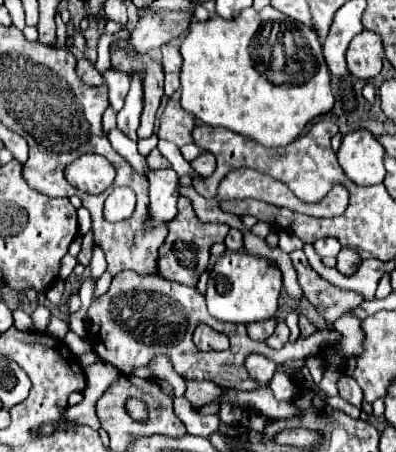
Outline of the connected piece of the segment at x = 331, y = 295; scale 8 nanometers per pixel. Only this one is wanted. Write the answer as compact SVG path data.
M303 251L291 253L293 267L297 271L299 285L303 289L303 295L309 299L309 303L317 309L317 313L327 321L333 323L339 315L343 315L349 309L359 307L363 297L355 291L343 291L327 283L317 275L317 271L309 265Z

